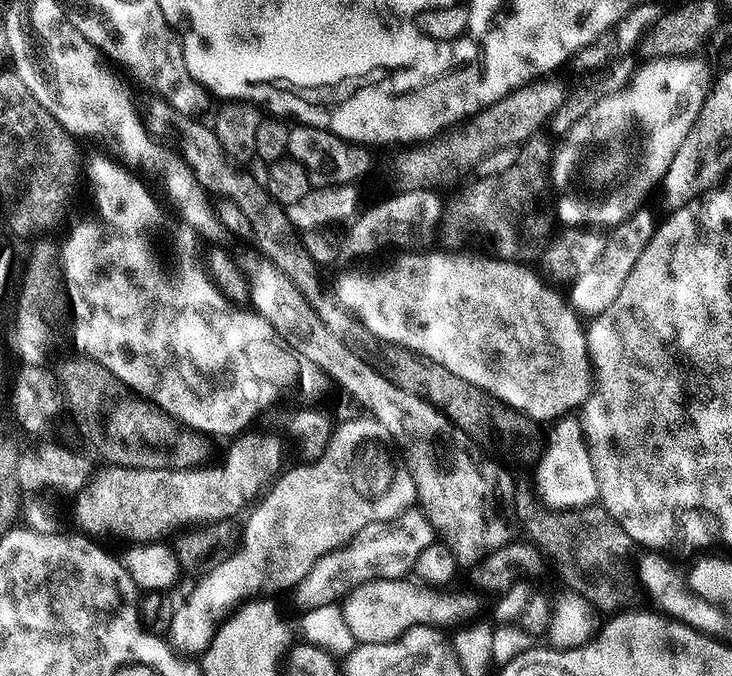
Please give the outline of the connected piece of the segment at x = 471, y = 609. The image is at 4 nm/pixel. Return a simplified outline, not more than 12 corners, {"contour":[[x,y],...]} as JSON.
{"contour":[[408,576],[375,579],[341,612],[357,643],[475,619],[481,595]]}

